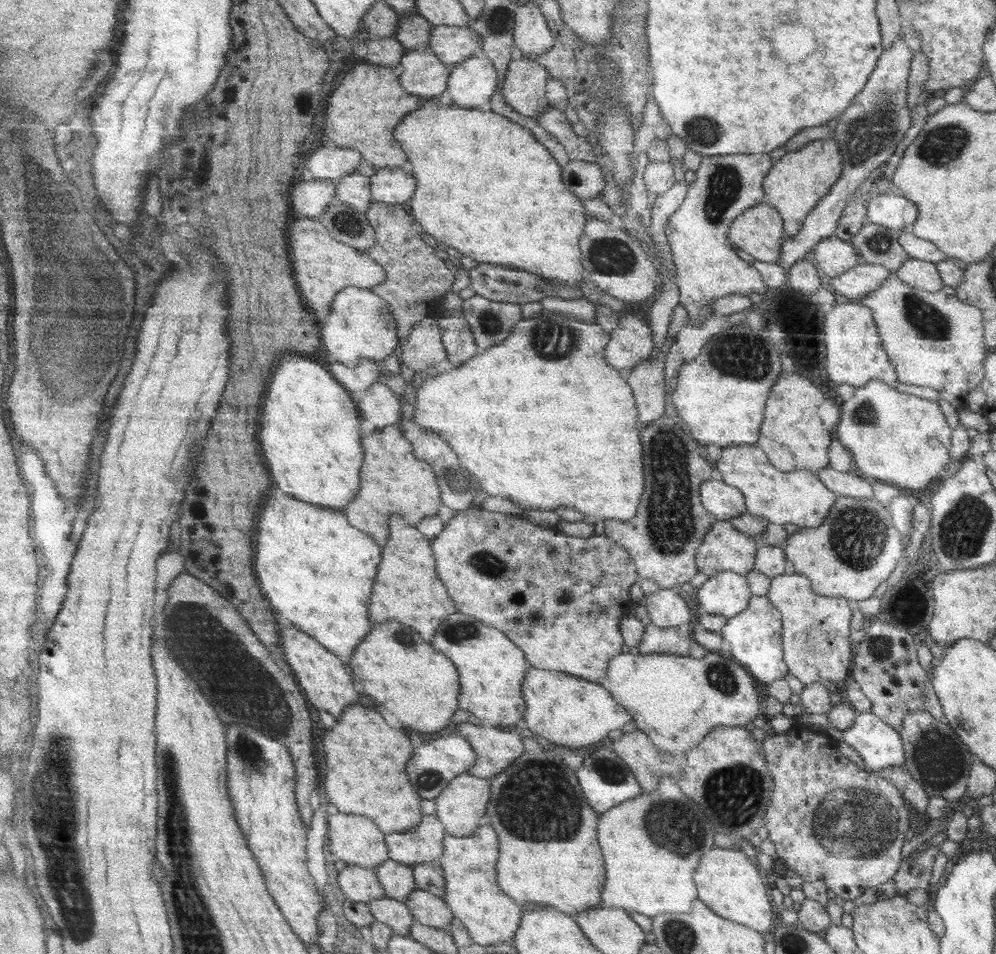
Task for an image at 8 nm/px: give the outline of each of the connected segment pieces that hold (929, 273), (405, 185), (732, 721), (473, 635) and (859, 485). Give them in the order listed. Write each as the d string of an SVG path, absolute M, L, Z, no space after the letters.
M906 259L903 265L894 272L904 284L926 290L938 292L942 290L943 282L935 263L918 259Z
M386 167L375 170L372 192L377 202L409 204L417 193L418 181L409 168Z
M708 651L703 659L677 654L622 653L609 668L610 690L635 718L637 728L647 732L663 751L679 754L695 749L718 726L743 727L758 716L760 702L754 678L740 663L726 660L724 654Z
M454 614L439 628L434 646L448 654L460 668L464 694L460 697L462 708L472 712L484 724L515 729L528 712L524 696L524 682L532 666L526 652L503 630L481 622L479 618L466 614Z
M830 466L821 468L815 475L824 483L824 486L837 495L850 498L873 498L872 485L855 472L840 472Z

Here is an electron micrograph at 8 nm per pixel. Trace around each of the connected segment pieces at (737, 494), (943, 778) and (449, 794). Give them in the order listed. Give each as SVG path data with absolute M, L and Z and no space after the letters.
M708 479L703 484L703 503L718 521L732 520L747 512L746 498L739 487L721 479Z
M925 709L909 712L899 731L905 752L905 769L922 785L929 797L966 801L969 772L977 756L960 740L948 722L936 720Z
M470 772L460 775L436 798L437 815L452 836L470 837L486 823L486 816L491 805L493 784L491 779L476 776Z

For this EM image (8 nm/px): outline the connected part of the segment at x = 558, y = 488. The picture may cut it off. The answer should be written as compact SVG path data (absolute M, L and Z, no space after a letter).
M544 310L531 319L523 319L507 342L483 350L462 366L448 366L442 369L440 375L423 381L417 392L416 422L424 428L434 429L434 432L440 434L444 440L448 440L461 456L462 464L482 480L483 488L486 486L485 491L491 496L508 498L527 510L555 511L556 506L576 506L580 512L588 516L618 519L626 525L638 516L638 508L646 492L646 474L644 474L646 468L644 468L644 444L638 426L638 422L642 422L639 403L627 374L608 362L607 350L611 345L611 337L611 332L600 323L587 323L558 311Z

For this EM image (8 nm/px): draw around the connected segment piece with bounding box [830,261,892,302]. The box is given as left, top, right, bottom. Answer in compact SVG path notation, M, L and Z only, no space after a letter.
M860 261L850 270L830 281L834 292L846 296L849 300L861 301L892 275L885 266Z

